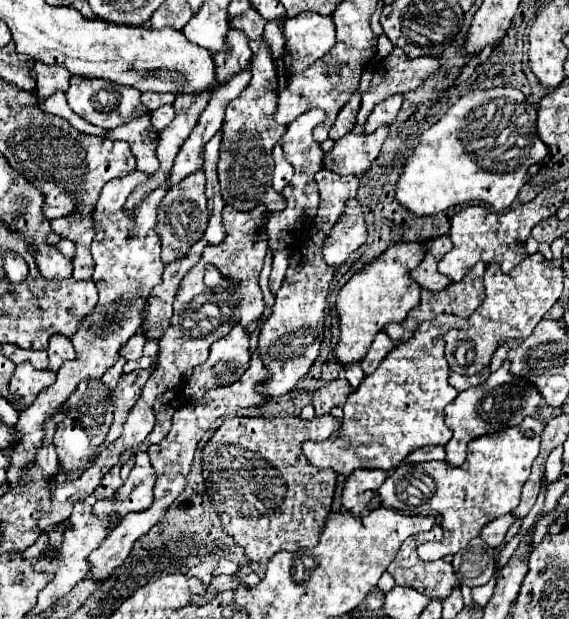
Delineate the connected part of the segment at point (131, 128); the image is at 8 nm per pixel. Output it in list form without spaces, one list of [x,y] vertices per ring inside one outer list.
[[[145,113],[143,117],[131,121],[131,123],[125,123],[117,129],[111,129],[107,131],[107,137],[109,139],[121,139],[121,141],[127,141],[135,159],[137,159],[137,169],[147,173],[147,175],[153,175],[157,169],[159,169],[159,161],[157,161],[157,155],[155,155],[155,149],[157,149],[157,131],[155,127],[151,125],[151,115]]]

